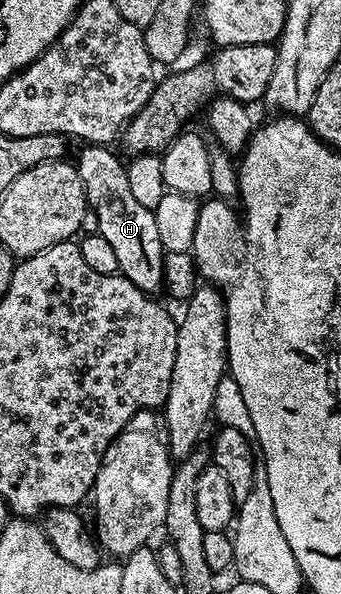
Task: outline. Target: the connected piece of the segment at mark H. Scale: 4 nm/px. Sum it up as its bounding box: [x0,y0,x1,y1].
[74,145,166,293]

